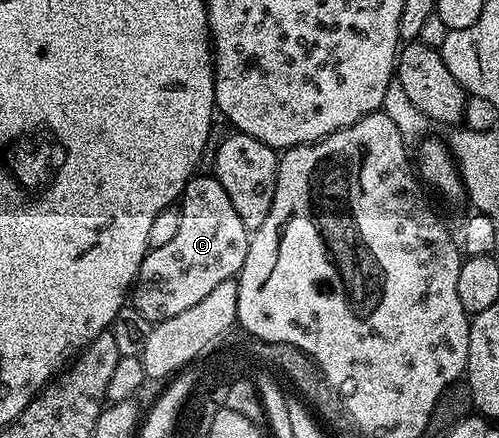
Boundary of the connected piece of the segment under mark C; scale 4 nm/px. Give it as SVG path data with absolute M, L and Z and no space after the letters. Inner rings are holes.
M211 173L202 174L189 178L179 199L182 221L178 223L178 233L162 248L149 250L132 284L130 305L154 324L194 308L218 284L233 281L246 260L250 231L234 212L226 188Z

